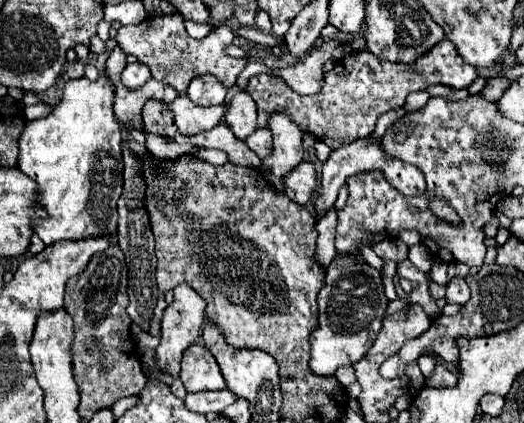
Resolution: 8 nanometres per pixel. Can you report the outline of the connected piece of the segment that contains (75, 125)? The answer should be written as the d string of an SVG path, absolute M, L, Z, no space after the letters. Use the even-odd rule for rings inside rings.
M100 75L98 81L70 79L64 85L64 97L54 107L54 111L46 119L28 121L22 137L18 141L18 169L26 177L38 183L36 203L46 211L46 217L32 221L34 233L44 241L44 245L52 245L56 241L80 241L90 237L110 237L116 233L118 225L118 209L116 203L122 195L122 127L112 111L114 87L106 75Z

